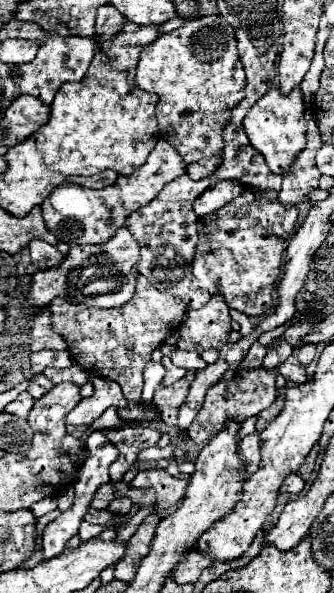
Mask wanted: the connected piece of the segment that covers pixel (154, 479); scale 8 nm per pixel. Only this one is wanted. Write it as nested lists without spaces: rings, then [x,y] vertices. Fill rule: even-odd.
[[[165,469],[139,471],[131,481],[133,487],[153,487],[157,493],[157,503],[177,503],[179,499],[183,499],[187,483],[187,479],[177,479]]]

